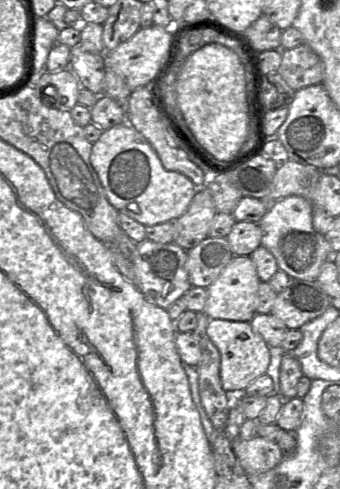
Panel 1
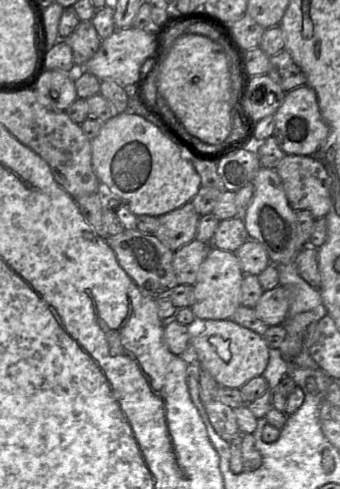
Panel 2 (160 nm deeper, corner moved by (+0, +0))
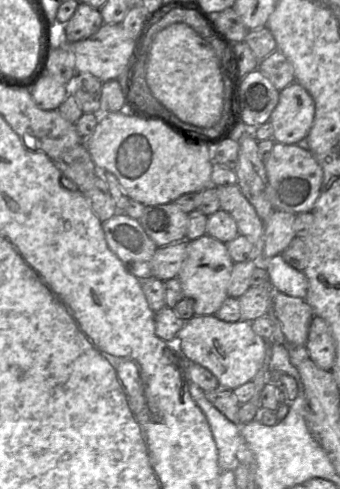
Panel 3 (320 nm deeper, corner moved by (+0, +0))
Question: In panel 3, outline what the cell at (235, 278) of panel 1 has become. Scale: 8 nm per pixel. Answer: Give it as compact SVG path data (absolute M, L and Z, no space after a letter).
M207 234L187 241L186 257L177 278L184 294L193 303L195 315L215 315L228 296L228 284L234 262L226 244Z

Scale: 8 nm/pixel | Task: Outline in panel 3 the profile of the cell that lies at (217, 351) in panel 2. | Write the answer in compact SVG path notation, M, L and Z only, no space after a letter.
M194 315L177 334L176 346L186 361L208 369L219 385L233 390L251 381L263 365L268 342L256 334L249 321L225 322L216 315Z

